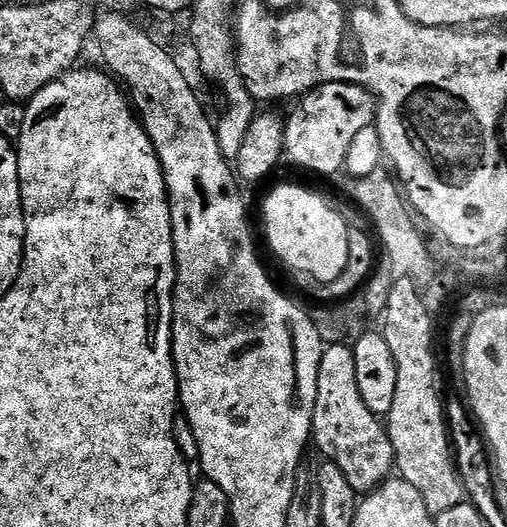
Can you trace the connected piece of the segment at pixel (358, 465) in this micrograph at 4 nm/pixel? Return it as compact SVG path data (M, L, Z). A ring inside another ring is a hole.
M346 343L324 346L321 365L317 369L317 405L313 413L311 426L314 446L319 446L319 451L324 460L335 464L335 468L345 473L345 481L356 493L370 493L392 478L396 470L393 441L389 437L384 420L374 415L361 398L361 389L357 389L357 364L353 361L351 347Z

